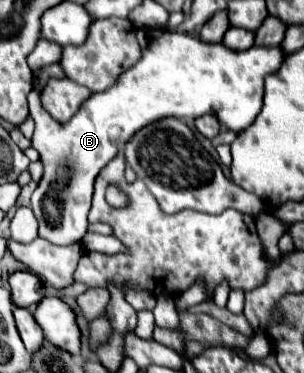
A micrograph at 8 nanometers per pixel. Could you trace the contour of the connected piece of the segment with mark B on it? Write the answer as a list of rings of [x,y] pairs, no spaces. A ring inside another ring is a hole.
[[[140,29],[138,43],[142,47],[140,61],[120,73],[112,87],[92,93],[66,123],[52,119],[42,109],[36,89],[28,95],[30,117],[36,123],[32,147],[40,153],[44,165],[44,175],[32,193],[32,211],[40,223],[40,237],[56,245],[70,245],[84,237],[94,179],[134,133],[166,117],[196,119],[208,113],[216,115],[224,127],[238,133],[250,127],[262,109],[264,77],[274,73],[284,61],[282,49],[278,47],[252,47],[236,53],[222,43],[210,45],[190,33],[172,33],[168,29]],[[46,193],[58,197],[58,217],[50,217],[44,211]]]

